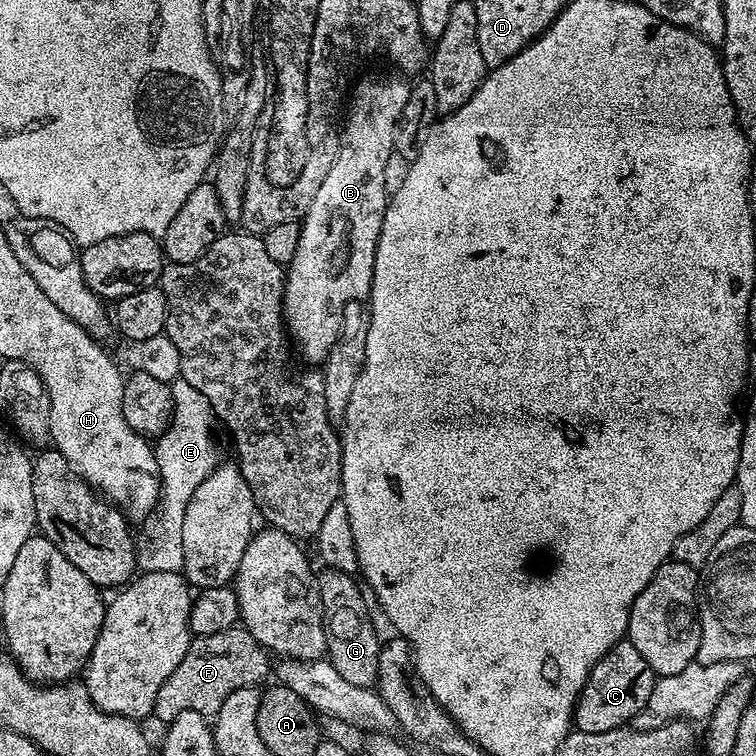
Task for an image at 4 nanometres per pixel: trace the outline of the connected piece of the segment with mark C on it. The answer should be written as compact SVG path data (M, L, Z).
M627 638L621 640L590 670L580 696L576 699L575 731L602 734L606 730L631 725L642 706L650 702L650 690L654 690L657 679L650 662L646 662L646 658L634 650Z

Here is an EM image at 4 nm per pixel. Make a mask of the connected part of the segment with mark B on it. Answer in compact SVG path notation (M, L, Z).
M395 75L372 76L351 89L350 103L342 120L342 131L338 136L336 157L330 166L330 174L326 174L322 186L318 186L314 202L310 202L310 210L304 215L300 226L298 250L286 268L282 297L284 326L287 335L296 339L297 350L312 366L323 365L336 345L340 336L342 310L355 300L367 301L372 290L374 258L378 250L382 218L390 199L390 193L386 190L386 162L394 150L394 126L398 122L398 114L402 114L402 106L406 98L410 98L409 81L404 81L407 79L403 75Z

